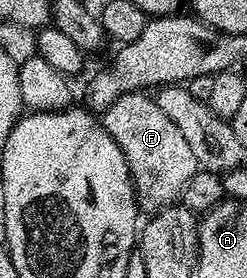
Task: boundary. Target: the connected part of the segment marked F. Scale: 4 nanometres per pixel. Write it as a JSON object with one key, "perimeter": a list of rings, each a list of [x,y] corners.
{"perimeter":[[[144,91],[123,94],[110,108],[104,109],[103,123],[107,134],[123,150],[123,158],[127,158],[140,211],[152,214],[176,205],[199,165],[195,154],[191,154],[191,146],[179,134],[179,126],[159,110],[156,99]]]}

